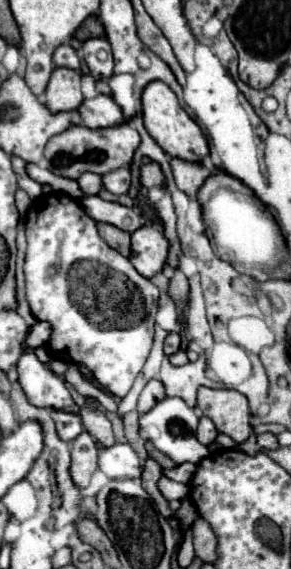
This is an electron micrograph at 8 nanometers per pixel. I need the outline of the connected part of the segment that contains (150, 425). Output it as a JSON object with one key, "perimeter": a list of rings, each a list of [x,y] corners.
{"perimeter":[[[164,398],[164,400],[156,402],[148,412],[140,414],[138,426],[140,426],[140,436],[144,440],[152,442],[160,452],[164,452],[176,464],[182,464],[182,462],[198,464],[200,460],[204,460],[210,454],[208,446],[204,446],[196,440],[198,416],[182,398]]]}

